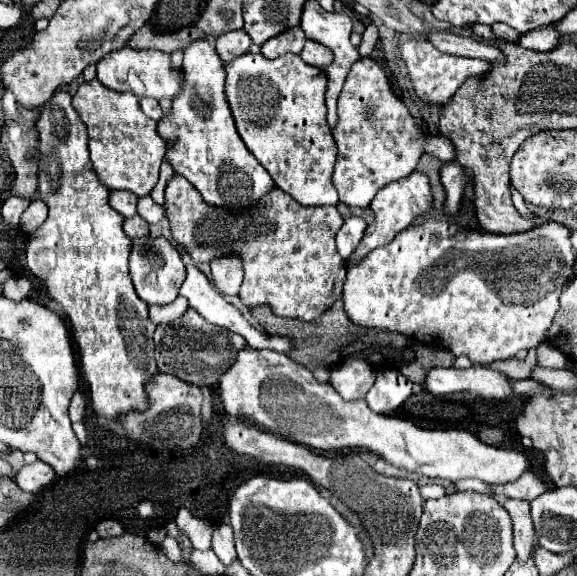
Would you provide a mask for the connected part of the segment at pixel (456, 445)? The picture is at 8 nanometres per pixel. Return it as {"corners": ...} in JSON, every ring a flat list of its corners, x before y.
{"corners":[[240,350,236,362,220,378,220,398,230,416,246,418,296,444,314,450,366,448,398,468,428,478,446,478,450,482,478,478,488,484,506,484,528,470,522,452,488,446,466,430,418,428,410,420,372,412,364,400,348,402,332,384,320,384,306,366,278,352]]}

